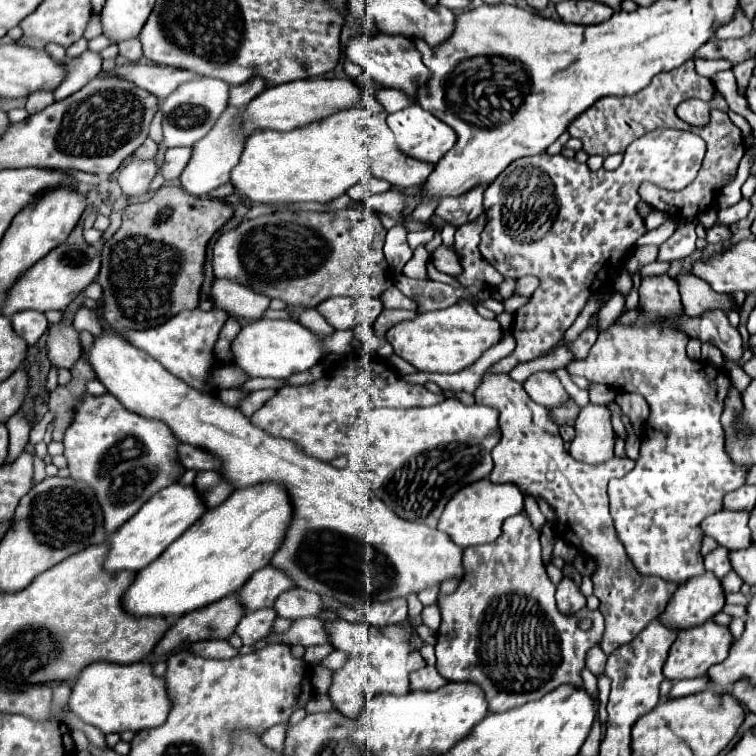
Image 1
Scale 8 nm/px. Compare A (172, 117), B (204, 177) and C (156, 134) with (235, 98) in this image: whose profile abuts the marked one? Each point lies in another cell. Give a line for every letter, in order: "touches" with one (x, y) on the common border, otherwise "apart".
A: touches (228, 95)
B: touches (234, 105)
C: apart

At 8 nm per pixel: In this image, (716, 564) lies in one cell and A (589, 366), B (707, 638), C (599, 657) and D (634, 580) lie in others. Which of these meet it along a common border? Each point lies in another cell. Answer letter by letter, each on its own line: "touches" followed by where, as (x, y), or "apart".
A: touches (703, 564)
B: apart
C: apart
D: apart

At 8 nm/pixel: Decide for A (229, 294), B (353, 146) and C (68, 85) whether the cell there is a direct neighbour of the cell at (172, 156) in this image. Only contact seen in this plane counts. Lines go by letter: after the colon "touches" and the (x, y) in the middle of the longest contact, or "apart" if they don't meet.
A: apart
B: apart
C: apart

